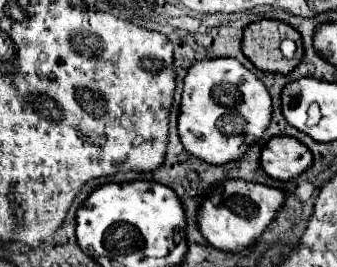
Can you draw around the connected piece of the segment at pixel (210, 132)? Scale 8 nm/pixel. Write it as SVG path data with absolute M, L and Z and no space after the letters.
M236 58L204 60L188 70L178 116L178 134L190 154L214 166L238 160L258 142L270 126L270 120L272 98L268 88Z

